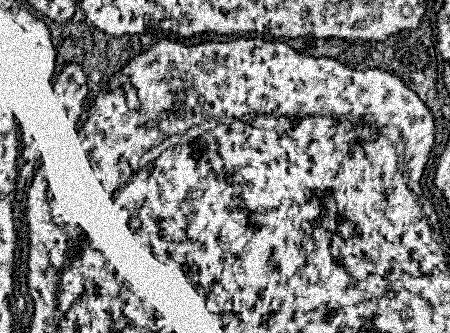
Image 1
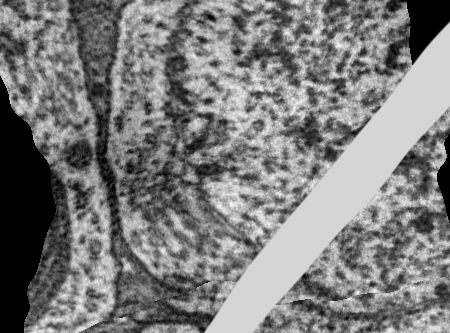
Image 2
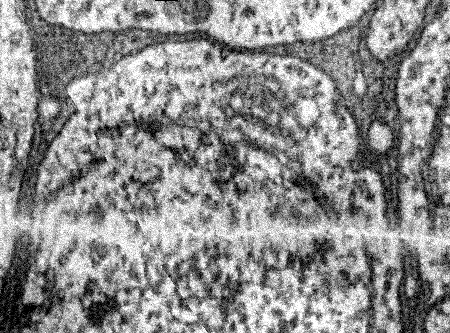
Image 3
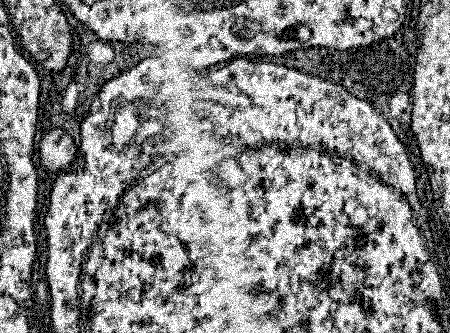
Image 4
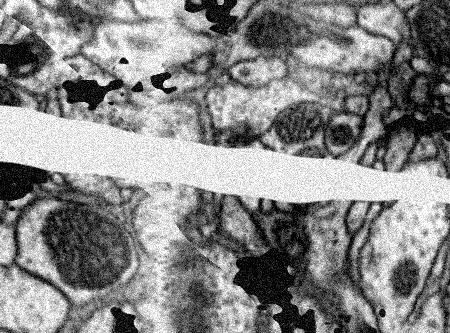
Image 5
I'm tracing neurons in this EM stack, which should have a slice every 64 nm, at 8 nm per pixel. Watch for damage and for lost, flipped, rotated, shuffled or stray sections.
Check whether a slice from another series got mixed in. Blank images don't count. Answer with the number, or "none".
5

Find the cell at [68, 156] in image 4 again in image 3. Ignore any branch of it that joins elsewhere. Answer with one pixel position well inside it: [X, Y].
[381, 137]

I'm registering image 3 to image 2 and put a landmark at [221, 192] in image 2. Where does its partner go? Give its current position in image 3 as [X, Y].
[261, 162]

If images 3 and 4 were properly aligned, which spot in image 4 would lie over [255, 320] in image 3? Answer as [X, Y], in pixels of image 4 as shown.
[193, 324]

